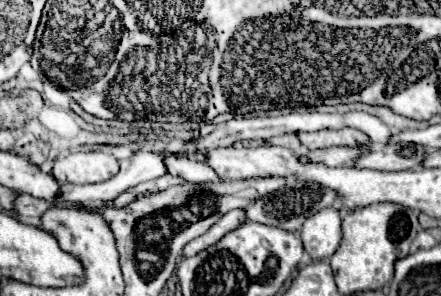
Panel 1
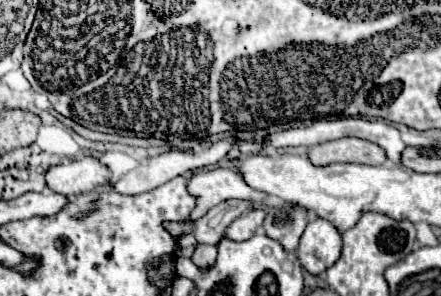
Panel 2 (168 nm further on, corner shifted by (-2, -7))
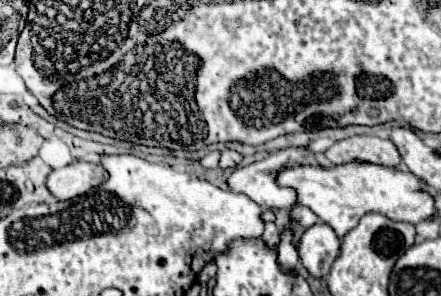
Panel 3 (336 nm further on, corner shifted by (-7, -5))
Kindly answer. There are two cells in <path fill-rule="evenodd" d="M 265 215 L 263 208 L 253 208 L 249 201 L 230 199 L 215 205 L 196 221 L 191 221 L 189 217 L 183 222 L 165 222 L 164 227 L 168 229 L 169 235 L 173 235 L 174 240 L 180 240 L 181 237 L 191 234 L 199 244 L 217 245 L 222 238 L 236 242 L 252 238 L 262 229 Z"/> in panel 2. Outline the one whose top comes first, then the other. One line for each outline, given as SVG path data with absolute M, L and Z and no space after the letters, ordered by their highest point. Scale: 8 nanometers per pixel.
M230 199L215 205L196 221L189 217L183 222L165 222L164 227L174 240L191 234L199 244L217 245L230 223L251 209L253 206L249 201Z
M253 208L243 213L226 228L223 238L236 242L252 238L253 235L259 233L260 229L262 229L265 215L263 208Z

